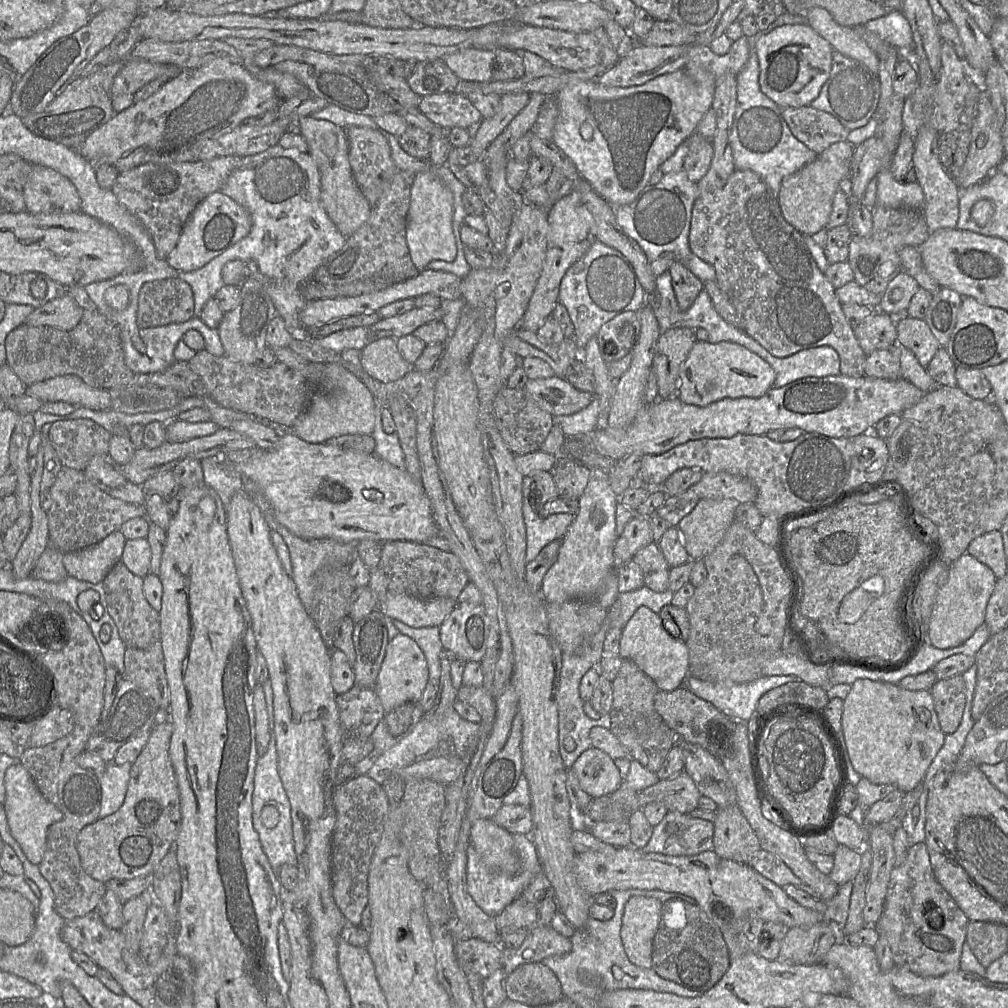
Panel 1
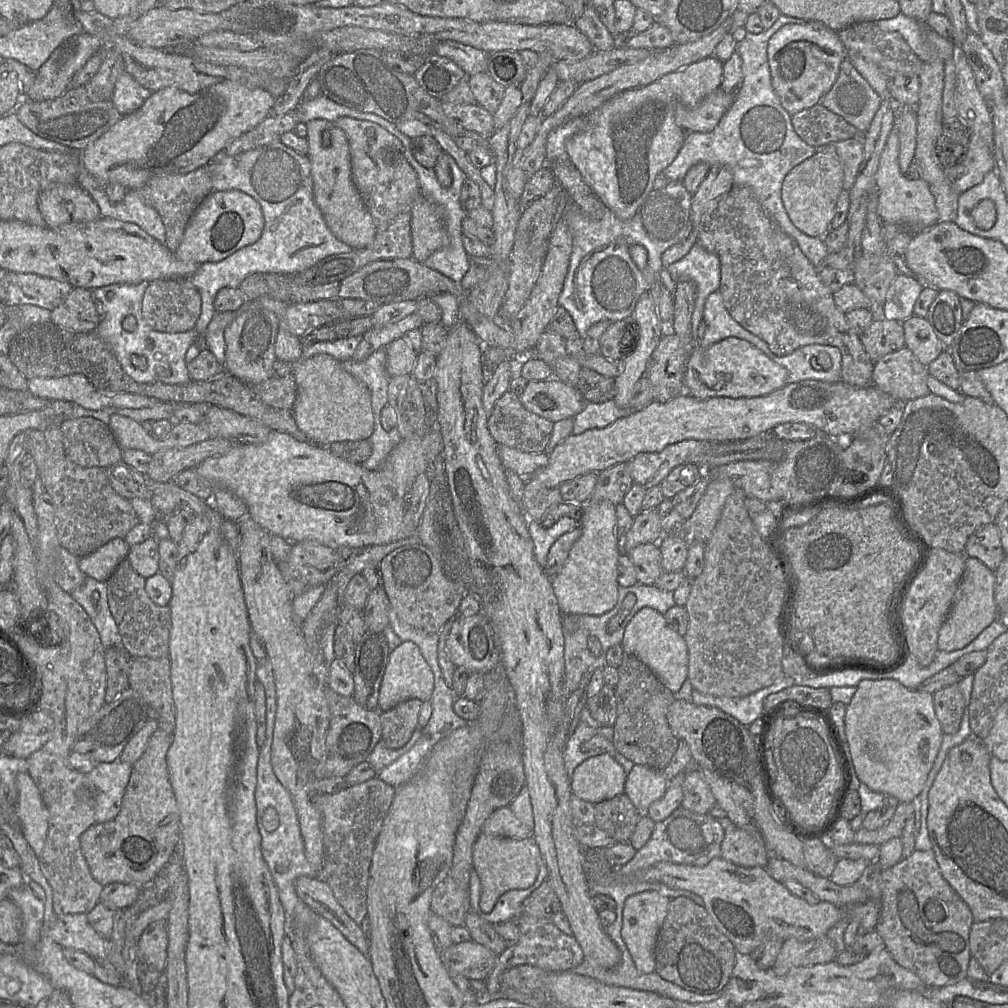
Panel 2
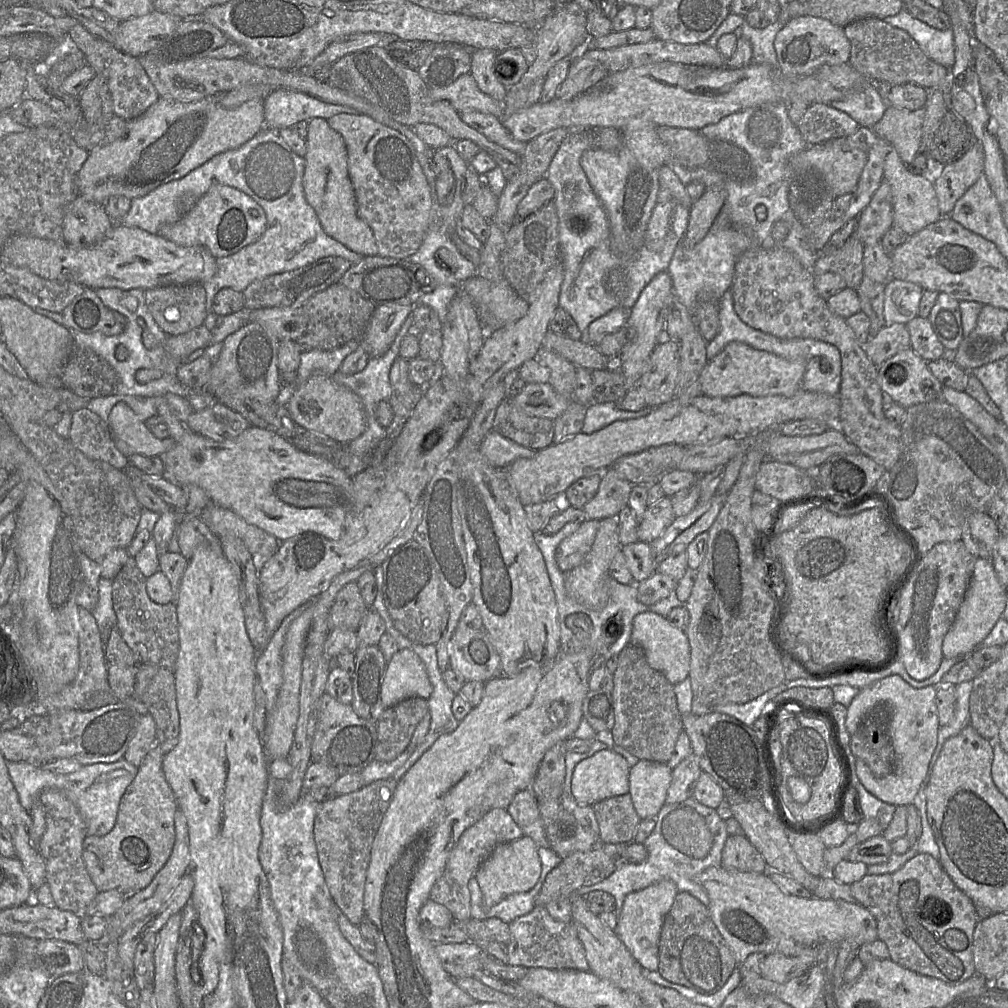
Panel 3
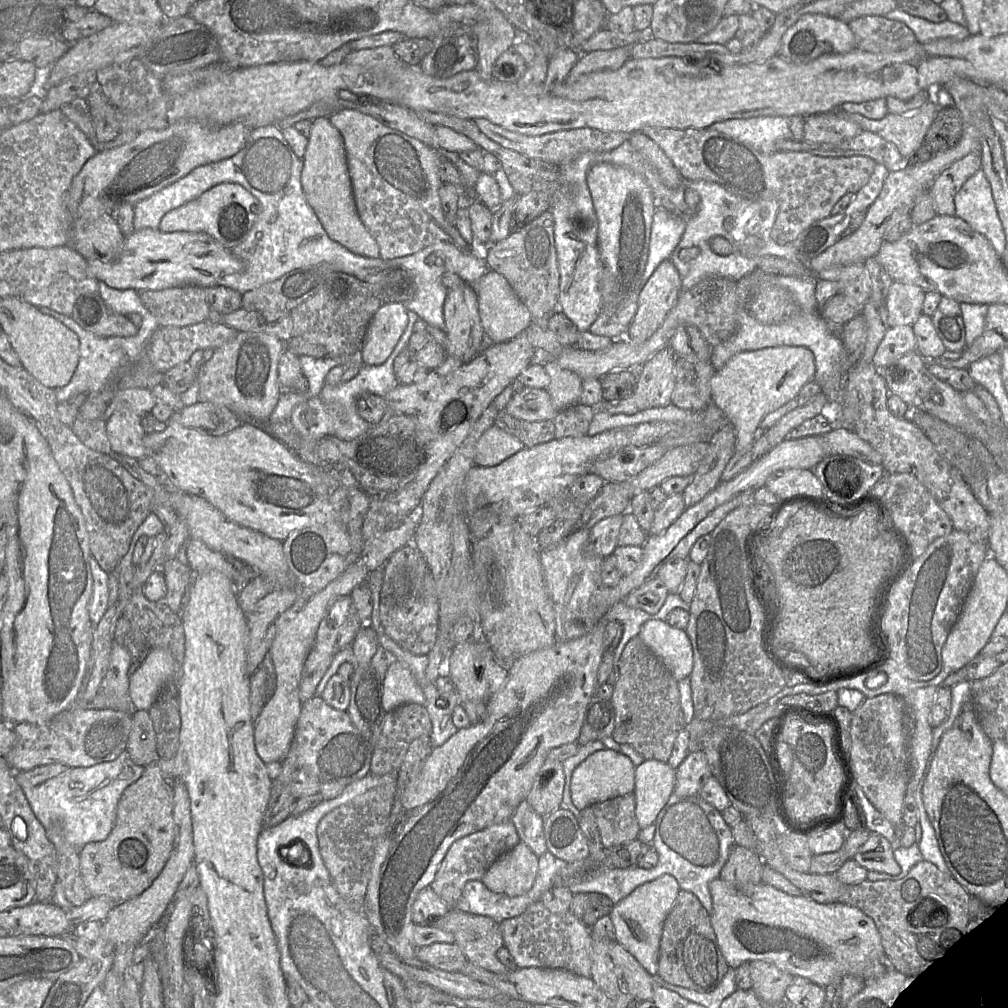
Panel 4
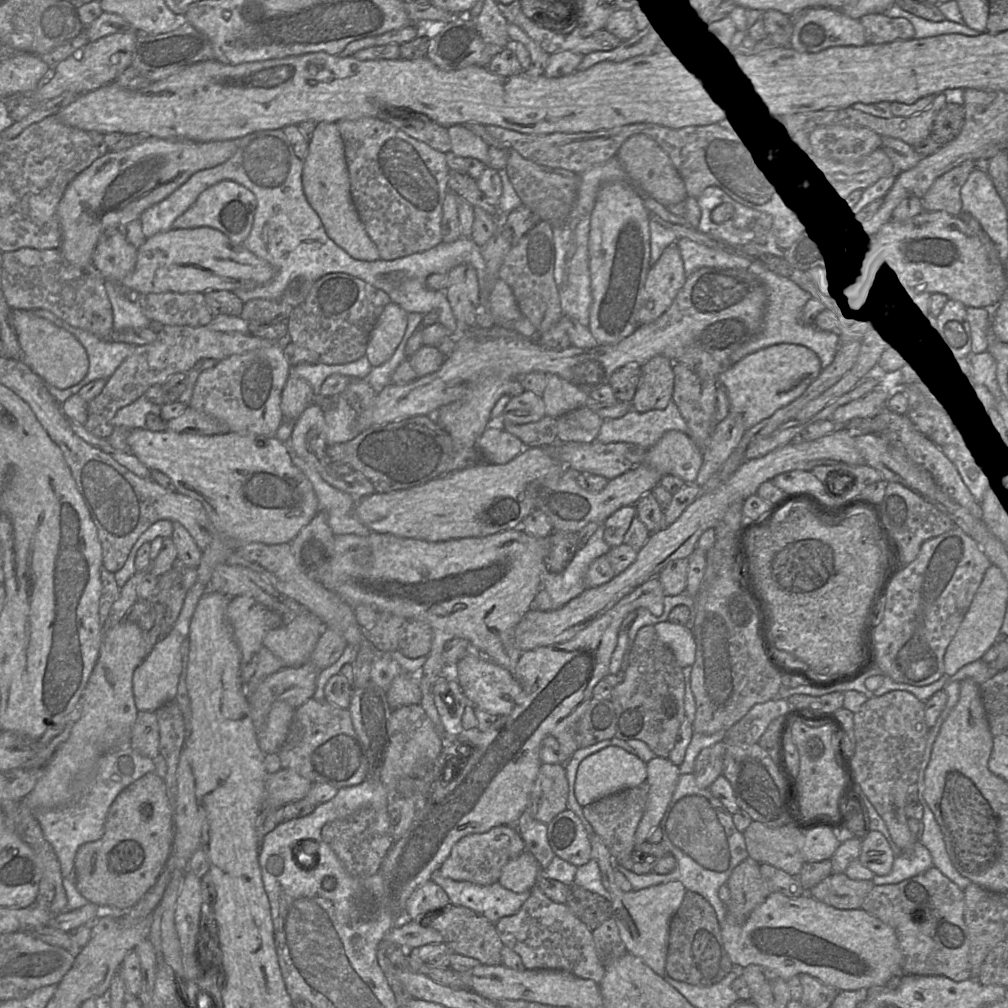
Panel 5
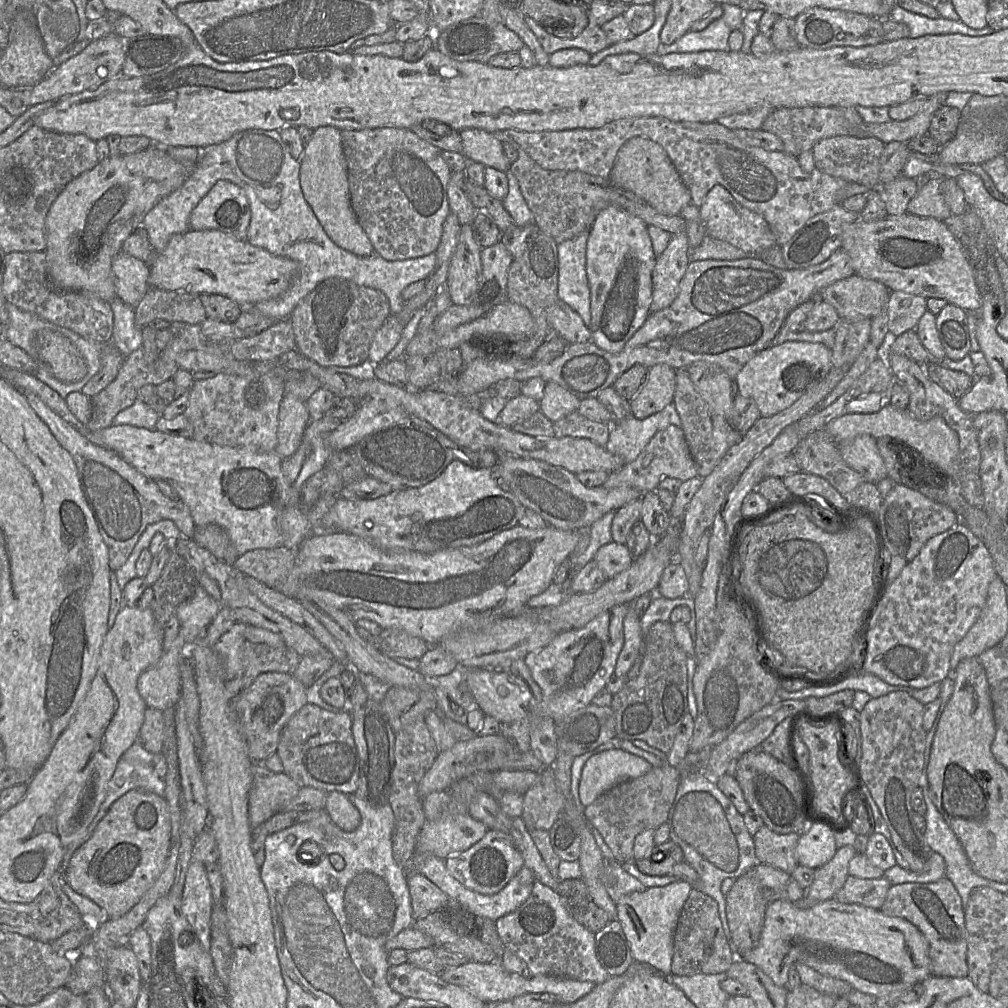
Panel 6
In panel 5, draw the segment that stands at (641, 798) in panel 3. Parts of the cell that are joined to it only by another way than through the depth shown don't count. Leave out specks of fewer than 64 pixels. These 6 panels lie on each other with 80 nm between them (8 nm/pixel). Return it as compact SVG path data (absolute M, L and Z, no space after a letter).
M655 757L646 766L648 796L635 833L636 845L647 842L650 832L660 824L680 777L679 767L667 758Z

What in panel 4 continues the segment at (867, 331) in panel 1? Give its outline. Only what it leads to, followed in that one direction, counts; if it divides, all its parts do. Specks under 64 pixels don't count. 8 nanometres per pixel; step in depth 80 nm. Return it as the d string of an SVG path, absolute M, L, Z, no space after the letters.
M912 326L890 327L881 341L872 364L885 368L901 356L916 351L916 338Z

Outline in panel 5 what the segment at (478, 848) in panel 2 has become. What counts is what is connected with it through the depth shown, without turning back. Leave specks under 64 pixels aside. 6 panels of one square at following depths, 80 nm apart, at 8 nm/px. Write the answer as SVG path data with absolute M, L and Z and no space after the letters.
M525 849L502 868L497 882L508 890L522 893L533 888L539 870L539 862L531 852Z

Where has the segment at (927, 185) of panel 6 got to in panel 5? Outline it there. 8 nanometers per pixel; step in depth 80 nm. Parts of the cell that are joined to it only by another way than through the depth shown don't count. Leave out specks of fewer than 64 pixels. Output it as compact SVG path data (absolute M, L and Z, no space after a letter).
M965 161L937 178L921 198L923 212L946 212L959 216L962 213L960 190L970 173L979 166L974 161Z

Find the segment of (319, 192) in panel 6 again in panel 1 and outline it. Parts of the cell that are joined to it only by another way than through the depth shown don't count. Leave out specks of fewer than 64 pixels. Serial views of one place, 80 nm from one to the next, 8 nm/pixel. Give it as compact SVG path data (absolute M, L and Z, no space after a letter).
M304 116L297 120L301 134L309 146L309 154L313 157L320 172L321 201L329 216L342 235L347 238L355 233L370 217L371 206L358 187L349 161L349 140L344 128L328 121Z

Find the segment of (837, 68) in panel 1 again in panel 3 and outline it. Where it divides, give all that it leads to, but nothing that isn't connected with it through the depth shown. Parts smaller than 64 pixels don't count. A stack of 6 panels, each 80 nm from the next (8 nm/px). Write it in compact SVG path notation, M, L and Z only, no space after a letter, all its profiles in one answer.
M869 81L861 88L850 91L844 98L831 102L830 105L847 113L860 126L869 128L882 118L888 106Z

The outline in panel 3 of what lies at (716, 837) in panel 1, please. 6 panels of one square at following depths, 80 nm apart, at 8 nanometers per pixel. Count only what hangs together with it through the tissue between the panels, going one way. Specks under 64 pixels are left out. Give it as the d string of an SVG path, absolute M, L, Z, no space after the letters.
M729 835L722 850L721 866L740 872L767 873L763 856L745 835Z

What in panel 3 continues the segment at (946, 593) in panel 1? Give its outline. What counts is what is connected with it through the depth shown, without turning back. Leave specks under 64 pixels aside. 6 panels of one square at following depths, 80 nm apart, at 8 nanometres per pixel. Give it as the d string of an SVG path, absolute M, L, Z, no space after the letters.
M977 558L972 576L955 619L942 642L942 654L955 658L972 654L975 647L990 633L1006 606L1006 587L1003 586L994 570L991 559Z

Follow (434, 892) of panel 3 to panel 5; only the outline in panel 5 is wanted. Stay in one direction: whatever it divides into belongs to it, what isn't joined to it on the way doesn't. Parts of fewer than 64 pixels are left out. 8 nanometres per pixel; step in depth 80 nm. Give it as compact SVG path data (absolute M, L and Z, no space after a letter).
M513 825L495 826L485 833L470 834L460 839L438 870L443 877L456 881L491 885L498 881L502 868L525 849L524 841Z

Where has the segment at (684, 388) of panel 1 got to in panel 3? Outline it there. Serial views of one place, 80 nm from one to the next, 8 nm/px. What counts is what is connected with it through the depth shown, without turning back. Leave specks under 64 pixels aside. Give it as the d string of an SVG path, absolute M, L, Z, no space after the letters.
M732 341L705 365L700 375L702 395L708 397L792 396L801 388L805 370L805 361L790 361L745 343Z

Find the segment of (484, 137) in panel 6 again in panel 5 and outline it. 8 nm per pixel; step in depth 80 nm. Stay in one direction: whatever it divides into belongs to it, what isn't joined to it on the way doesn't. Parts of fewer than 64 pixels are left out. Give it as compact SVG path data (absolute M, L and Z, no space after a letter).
M454 125L447 128L451 151L462 158L474 158L488 166L489 146L465 126Z

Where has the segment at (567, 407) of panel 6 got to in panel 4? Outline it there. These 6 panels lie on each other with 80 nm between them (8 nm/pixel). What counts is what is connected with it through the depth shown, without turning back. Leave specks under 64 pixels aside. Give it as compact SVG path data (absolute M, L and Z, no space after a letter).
M554 360L543 363L550 377L547 388L555 408L561 411L579 402L582 393L582 379L574 372L561 368Z

